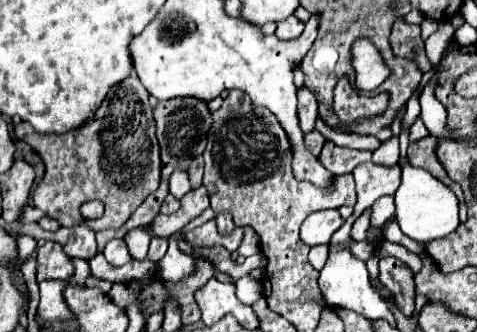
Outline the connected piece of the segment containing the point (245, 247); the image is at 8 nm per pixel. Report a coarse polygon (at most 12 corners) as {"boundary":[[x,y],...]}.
{"boundary":[[245,228],[245,238],[237,250],[241,256],[259,252],[259,238],[253,228]]}

